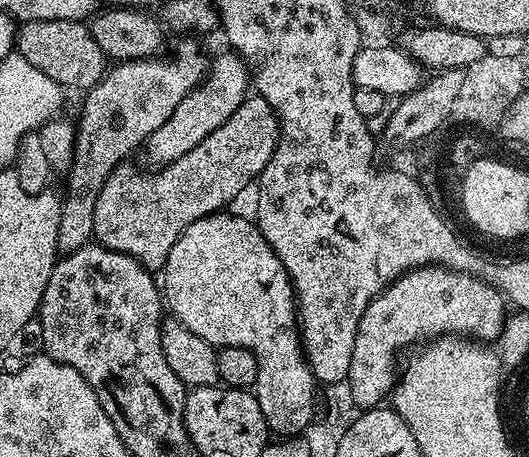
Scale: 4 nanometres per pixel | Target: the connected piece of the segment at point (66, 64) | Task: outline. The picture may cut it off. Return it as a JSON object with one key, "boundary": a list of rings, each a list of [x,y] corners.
{"boundary":[[[31,20],[20,23],[17,27],[16,53],[39,68],[43,76],[51,76],[62,88],[70,86],[73,90],[88,92],[95,84],[99,84],[107,73],[105,53],[95,44],[95,36],[91,36],[85,22],[71,20]]]}

